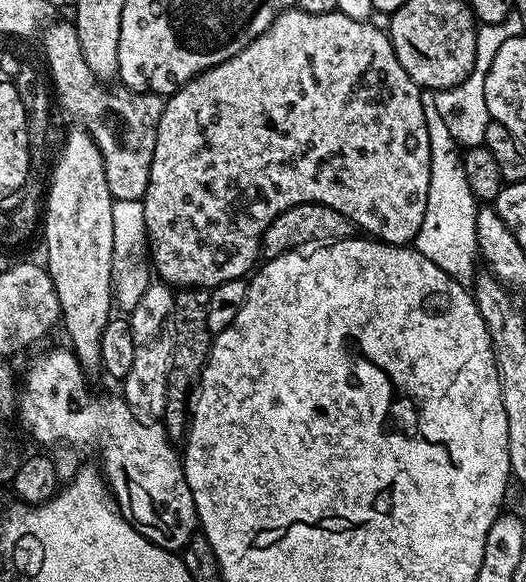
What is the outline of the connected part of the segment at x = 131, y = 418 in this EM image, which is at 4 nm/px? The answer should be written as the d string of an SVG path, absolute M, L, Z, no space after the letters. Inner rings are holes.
M70 348L55 349L52 353L37 358L32 363L27 378L24 381L22 378L21 388L17 393L17 417L22 428L27 428L35 441L63 441L59 443L66 443L71 447L99 445L99 453L103 456L102 476L124 517L130 520L131 526L142 537L161 547L172 551L183 550L191 538L196 536L197 518L193 495L183 474L180 450L158 420L147 420L138 416L127 406L122 396L98 397L93 390L87 389L87 377L88 374Z

